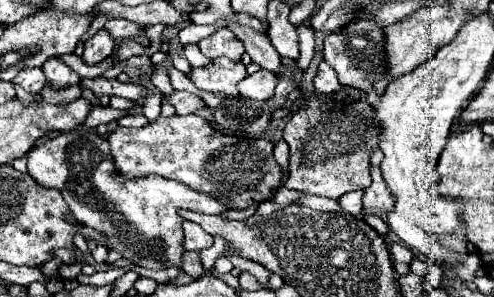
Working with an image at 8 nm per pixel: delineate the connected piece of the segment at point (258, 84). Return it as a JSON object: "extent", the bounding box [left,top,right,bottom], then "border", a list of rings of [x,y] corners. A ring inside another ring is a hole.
{"extent":[237,69,277,101],"border":[[[259,69],[257,73],[245,77],[239,85],[237,91],[241,97],[253,99],[253,101],[267,101],[269,97],[273,97],[273,89],[277,85],[277,77],[273,77],[273,73],[265,73],[265,69]]]}

